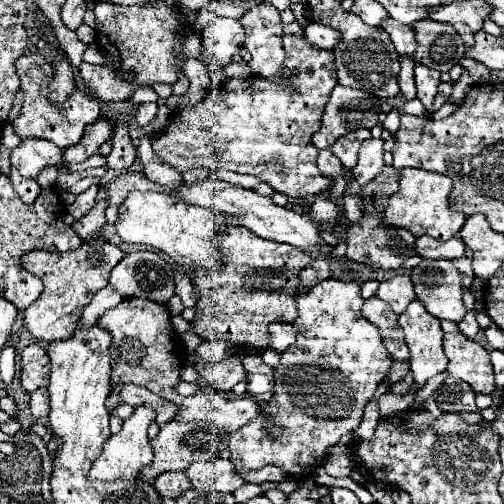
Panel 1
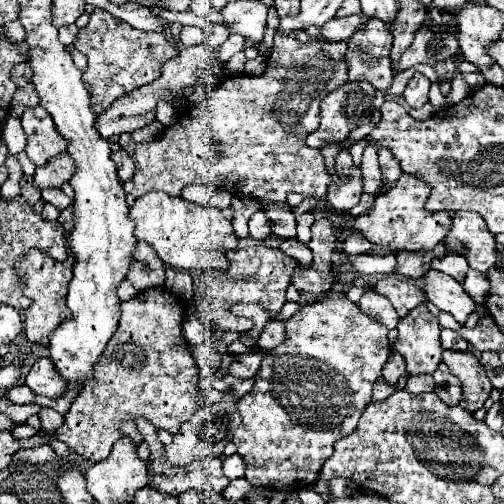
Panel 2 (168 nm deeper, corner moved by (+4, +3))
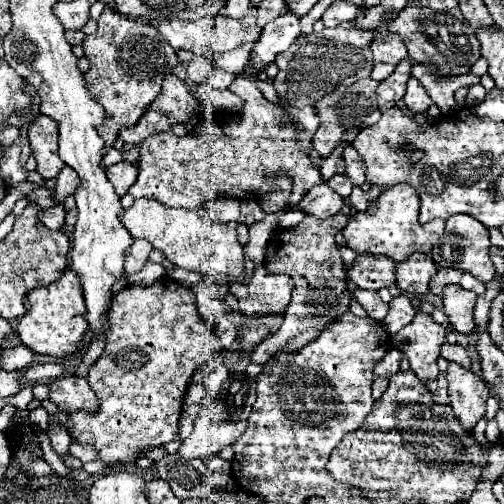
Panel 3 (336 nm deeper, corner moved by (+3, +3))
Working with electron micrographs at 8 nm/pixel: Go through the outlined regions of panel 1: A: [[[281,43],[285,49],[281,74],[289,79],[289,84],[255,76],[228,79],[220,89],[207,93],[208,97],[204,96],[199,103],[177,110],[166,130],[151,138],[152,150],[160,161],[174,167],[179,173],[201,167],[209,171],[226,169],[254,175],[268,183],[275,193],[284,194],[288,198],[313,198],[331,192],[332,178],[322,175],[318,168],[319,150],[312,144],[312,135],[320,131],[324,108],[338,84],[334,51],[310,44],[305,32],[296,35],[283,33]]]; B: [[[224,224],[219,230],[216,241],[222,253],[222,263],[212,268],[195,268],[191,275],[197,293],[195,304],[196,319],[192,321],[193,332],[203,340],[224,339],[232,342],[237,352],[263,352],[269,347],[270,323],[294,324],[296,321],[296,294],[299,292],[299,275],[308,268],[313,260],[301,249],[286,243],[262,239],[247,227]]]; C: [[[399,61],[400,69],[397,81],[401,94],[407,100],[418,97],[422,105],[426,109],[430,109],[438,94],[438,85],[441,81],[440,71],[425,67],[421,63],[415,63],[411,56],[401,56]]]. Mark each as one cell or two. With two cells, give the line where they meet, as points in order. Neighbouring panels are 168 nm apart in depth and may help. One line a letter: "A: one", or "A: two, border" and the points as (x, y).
A: one
B: one
C: two, border (417, 63), (414, 66), (416, 96)

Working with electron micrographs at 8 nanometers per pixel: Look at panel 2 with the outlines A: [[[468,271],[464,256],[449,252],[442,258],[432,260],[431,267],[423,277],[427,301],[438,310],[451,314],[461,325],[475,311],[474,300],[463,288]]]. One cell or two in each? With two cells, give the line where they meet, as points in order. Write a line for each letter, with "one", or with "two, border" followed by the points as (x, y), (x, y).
A: two, border (430, 267), (439, 269), (462, 283)

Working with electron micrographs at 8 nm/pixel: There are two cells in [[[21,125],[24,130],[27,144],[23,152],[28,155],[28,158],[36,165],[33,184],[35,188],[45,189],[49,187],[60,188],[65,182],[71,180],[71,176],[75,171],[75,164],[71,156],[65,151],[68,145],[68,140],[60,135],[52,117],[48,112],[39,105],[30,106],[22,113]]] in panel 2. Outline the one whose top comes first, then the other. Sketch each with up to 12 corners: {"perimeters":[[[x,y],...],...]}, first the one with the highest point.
{"perimeters":[[[26,108],[23,152],[37,166],[66,150],[52,117]],[[66,152],[36,165],[35,188],[60,188],[75,164]]]}

